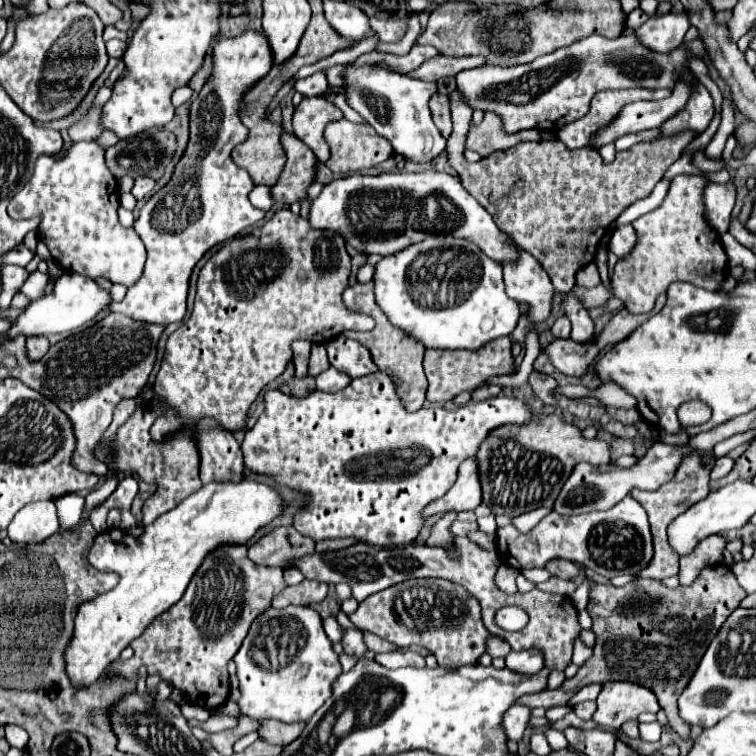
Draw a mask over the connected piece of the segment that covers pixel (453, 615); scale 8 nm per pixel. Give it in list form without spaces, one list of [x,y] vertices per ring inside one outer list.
[[[411,578],[365,598],[349,620],[397,646],[419,644],[437,658],[441,668],[475,664],[487,650],[491,632],[481,620],[481,604],[463,586],[443,578]]]

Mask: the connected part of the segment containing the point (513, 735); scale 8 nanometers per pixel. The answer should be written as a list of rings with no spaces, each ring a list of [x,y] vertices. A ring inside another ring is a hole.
[[[511,706],[505,714],[503,714],[503,722],[501,722],[501,730],[507,734],[507,738],[511,740],[519,740],[523,736],[523,730],[529,722],[531,710],[525,706]]]

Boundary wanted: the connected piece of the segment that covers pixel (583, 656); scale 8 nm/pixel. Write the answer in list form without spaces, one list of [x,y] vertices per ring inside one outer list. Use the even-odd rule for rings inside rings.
[[[577,640],[575,652],[573,652],[573,662],[575,662],[577,666],[583,666],[589,658],[591,658],[591,648],[587,648],[581,640]]]

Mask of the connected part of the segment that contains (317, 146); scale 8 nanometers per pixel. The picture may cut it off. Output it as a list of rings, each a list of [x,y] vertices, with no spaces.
[[[321,96],[303,98],[303,102],[295,108],[295,114],[293,114],[295,136],[313,150],[317,160],[327,162],[331,152],[327,142],[323,140],[323,128],[329,120],[341,118],[341,116],[343,116],[341,110]]]

